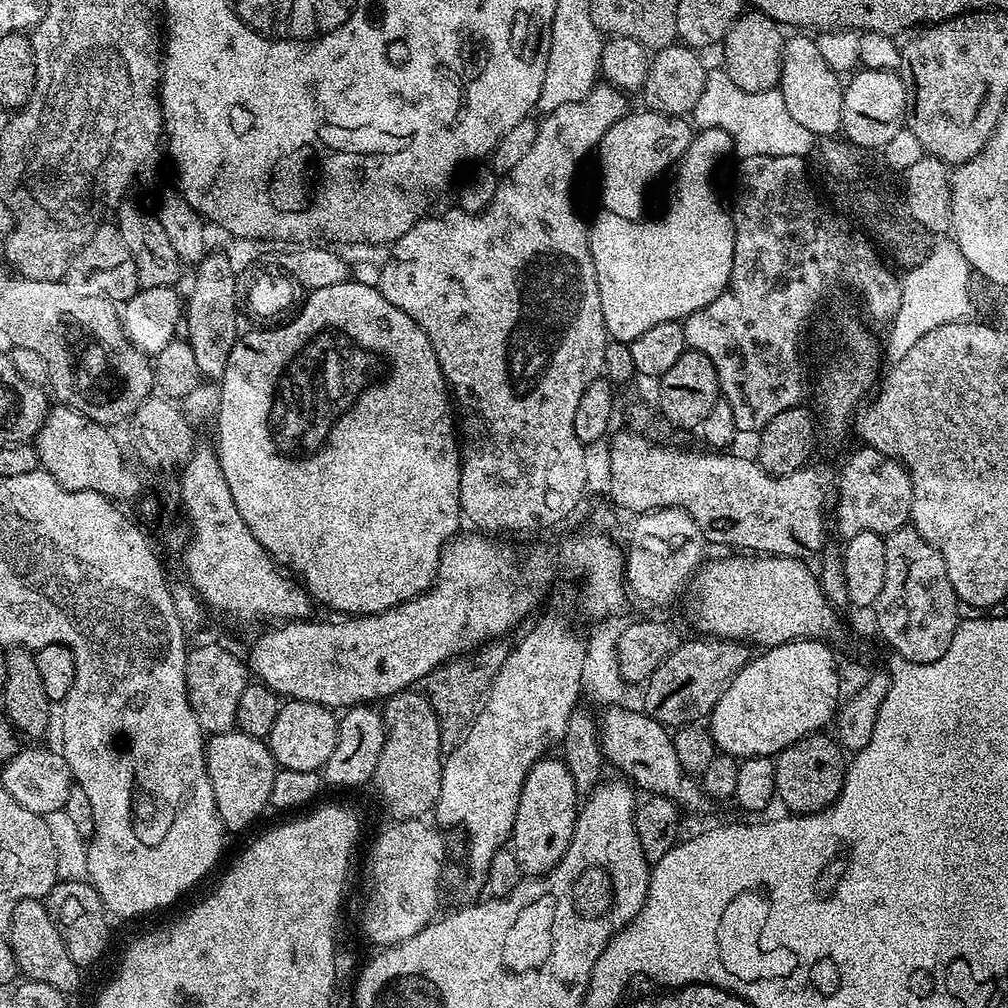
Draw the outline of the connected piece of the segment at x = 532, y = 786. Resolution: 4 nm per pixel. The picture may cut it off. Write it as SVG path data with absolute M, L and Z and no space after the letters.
M542 759L533 766L530 774L526 774L510 837L510 851L518 858L518 866L525 877L543 876L559 862L562 854L566 854L576 825L576 796L576 783L563 759Z

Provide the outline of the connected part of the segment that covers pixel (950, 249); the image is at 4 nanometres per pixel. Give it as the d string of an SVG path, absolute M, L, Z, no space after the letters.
M936 242L931 251L931 260L913 272L905 284L904 306L898 308L898 314L890 321L888 345L883 345L883 355L887 359L889 356L889 361L894 362L903 358L910 346L922 338L922 334L930 334L930 330L938 330L938 326L965 319L972 304L972 296L968 293L968 276L970 269L959 246L954 242Z

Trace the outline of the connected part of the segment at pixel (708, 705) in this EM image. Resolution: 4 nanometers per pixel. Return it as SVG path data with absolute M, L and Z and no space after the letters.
M685 639L678 650L674 650L674 654L670 654L670 658L658 666L658 670L650 674L642 688L643 711L669 730L707 721L724 688L737 672L748 665L750 659L749 645L739 640L696 639L700 640Z

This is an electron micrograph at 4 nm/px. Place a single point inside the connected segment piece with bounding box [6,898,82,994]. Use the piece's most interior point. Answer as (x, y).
(39, 951)

